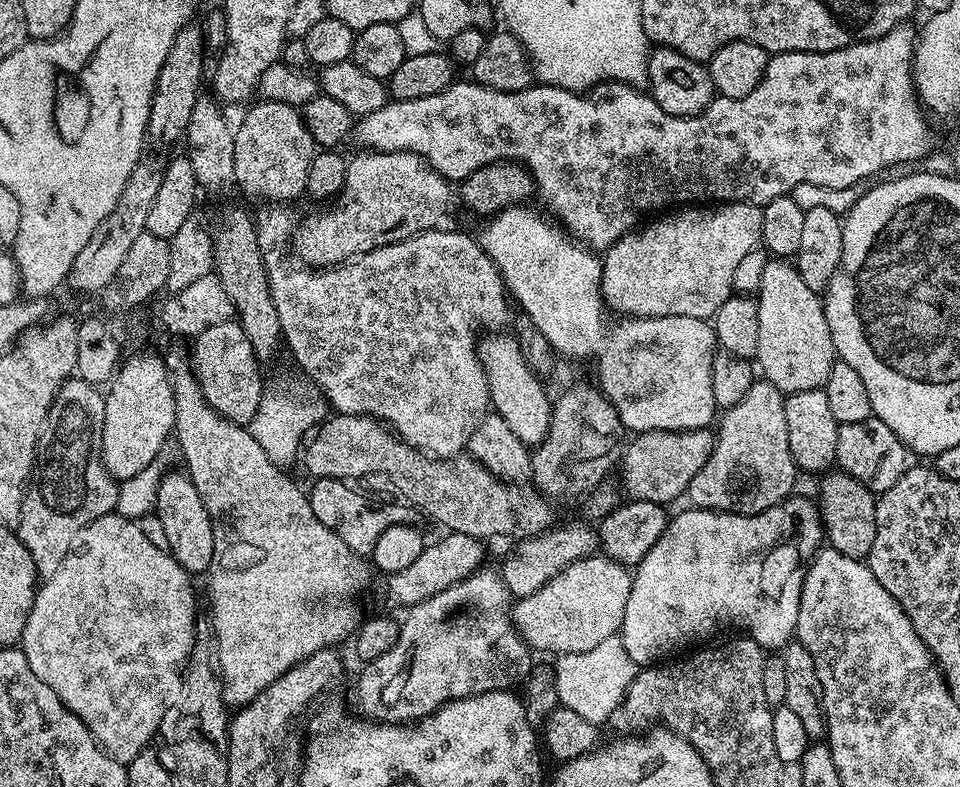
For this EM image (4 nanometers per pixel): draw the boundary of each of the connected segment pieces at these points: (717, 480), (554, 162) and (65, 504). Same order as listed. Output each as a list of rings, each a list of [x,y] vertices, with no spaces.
[[[763,378],[753,379],[750,390],[746,390],[746,395],[742,397],[742,402],[738,402],[732,408],[727,409],[727,411],[719,417],[719,420],[721,419],[720,436],[718,432],[712,446],[710,458],[706,458],[706,466],[702,466],[702,470],[698,470],[698,474],[694,474],[694,482],[690,482],[690,486],[686,493],[687,499],[692,499],[698,507],[709,508],[712,512],[732,512],[731,514],[735,514],[736,516],[756,516],[760,512],[770,510],[774,505],[782,503],[783,500],[793,495],[795,488],[792,487],[796,484],[798,469],[794,462],[794,458],[790,454],[790,438],[786,431],[786,406],[784,405],[784,397],[785,393],[780,392],[778,386],[774,386],[769,380]]]
[[[907,23],[899,24],[894,30],[890,30],[886,34],[882,34],[878,38],[873,40],[857,40],[856,43],[846,46],[845,48],[839,48],[838,50],[830,50],[829,52],[778,52],[775,53],[769,59],[768,65],[766,66],[766,74],[762,78],[762,82],[758,82],[758,86],[754,86],[754,90],[750,90],[750,94],[746,94],[746,98],[726,98],[722,95],[717,95],[712,101],[708,103],[708,108],[705,112],[700,113],[698,116],[671,116],[666,114],[666,110],[662,110],[662,106],[658,106],[658,102],[654,102],[654,98],[650,94],[644,96],[639,87],[631,84],[623,84],[617,80],[606,80],[603,84],[598,84],[594,88],[589,88],[587,92],[581,94],[579,92],[571,92],[565,88],[552,88],[548,84],[540,84],[539,86],[531,86],[529,88],[521,90],[521,92],[503,92],[502,90],[490,89],[485,85],[480,85],[475,82],[468,82],[468,84],[460,84],[460,82],[453,82],[448,88],[442,90],[440,93],[432,94],[429,97],[424,98],[412,98],[410,101],[392,100],[381,106],[378,110],[374,110],[370,114],[359,117],[355,121],[352,129],[351,139],[357,140],[360,143],[359,147],[364,150],[371,150],[373,152],[413,152],[418,154],[422,159],[427,162],[430,167],[435,170],[438,174],[442,174],[445,180],[449,182],[459,182],[465,180],[470,174],[474,174],[474,170],[478,170],[483,164],[498,164],[501,162],[515,162],[528,169],[528,173],[534,178],[536,183],[535,195],[540,196],[540,200],[545,204],[543,207],[547,209],[549,213],[563,227],[566,229],[569,236],[573,240],[587,246],[592,250],[607,250],[611,244],[618,242],[618,238],[622,238],[628,232],[633,231],[647,217],[649,214],[660,214],[665,211],[669,206],[696,206],[701,202],[727,202],[730,204],[759,204],[761,206],[769,204],[774,198],[779,196],[787,196],[791,193],[792,188],[798,186],[799,183],[813,183],[814,186],[826,187],[826,188],[856,188],[859,185],[859,180],[864,180],[867,176],[872,176],[875,172],[880,172],[883,168],[888,167],[890,164],[908,164],[911,160],[923,161],[925,157],[933,151],[932,146],[932,132],[928,129],[929,117],[926,115],[925,109],[922,107],[921,97],[918,95],[917,82],[913,79],[913,61],[914,53],[916,51],[916,41],[918,39],[915,31],[911,32],[908,29]]]
[[[69,378],[68,381],[58,390],[58,394],[54,398],[54,402],[48,411],[48,417],[44,423],[44,428],[40,432],[40,437],[36,443],[36,465],[32,468],[32,479],[28,481],[28,489],[24,492],[24,501],[22,502],[22,514],[20,515],[20,526],[18,535],[26,546],[26,550],[30,552],[30,558],[34,560],[34,566],[37,573],[41,577],[47,578],[54,574],[54,570],[58,570],[58,566],[62,566],[62,558],[66,558],[66,554],[72,548],[72,541],[76,535],[84,529],[90,522],[94,522],[103,516],[113,515],[116,511],[116,503],[118,502],[118,490],[120,489],[118,481],[111,476],[106,470],[106,466],[102,462],[102,426],[104,425],[104,396],[101,389],[94,384],[87,384],[79,378]]]

